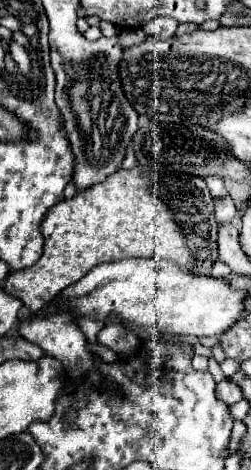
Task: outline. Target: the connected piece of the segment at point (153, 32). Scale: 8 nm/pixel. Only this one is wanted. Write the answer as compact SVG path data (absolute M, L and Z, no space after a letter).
M156 16L144 26L144 32L150 36L158 36L158 38L172 38L176 34L176 28L178 28L178 22L174 18Z

